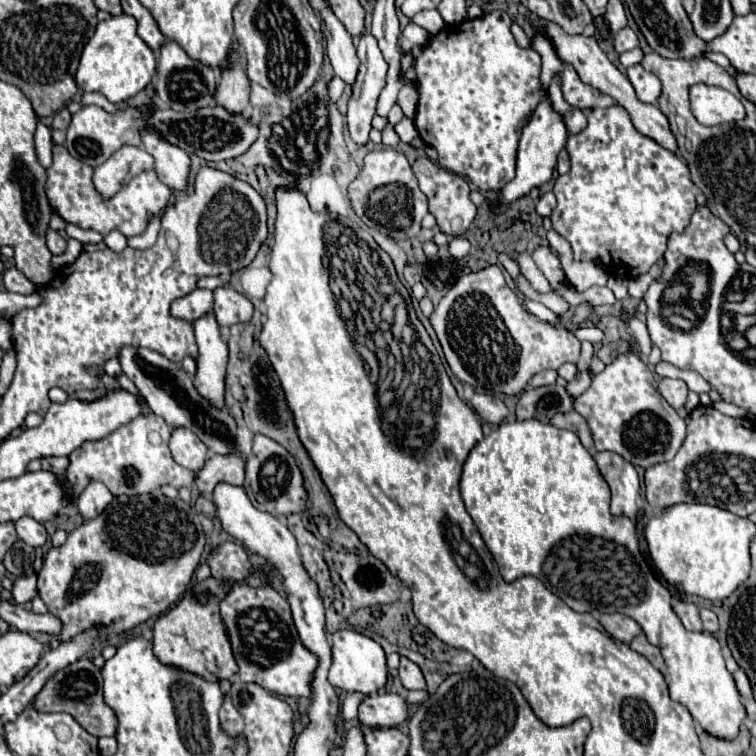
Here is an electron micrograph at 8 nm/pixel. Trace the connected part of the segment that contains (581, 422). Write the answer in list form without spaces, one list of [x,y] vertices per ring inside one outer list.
[[[567,411],[567,413],[557,413],[551,419],[551,425],[559,427],[559,429],[571,429],[583,443],[583,447],[593,447],[593,437],[591,431],[587,427],[587,421],[577,413],[577,411]]]

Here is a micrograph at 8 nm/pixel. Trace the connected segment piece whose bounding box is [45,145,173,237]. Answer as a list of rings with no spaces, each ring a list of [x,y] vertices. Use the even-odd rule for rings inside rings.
[[[61,145],[53,147],[53,165],[47,169],[47,185],[45,185],[53,211],[59,213],[67,223],[73,223],[81,229],[99,231],[101,235],[107,235],[115,229],[127,237],[143,233],[149,221],[161,215],[161,211],[165,209],[165,205],[173,195],[171,189],[163,185],[163,181],[159,181],[153,169],[139,173],[135,179],[131,179],[131,183],[125,189],[121,189],[109,201],[101,199],[101,195],[93,187],[91,177],[93,177],[93,169],[89,165],[71,157],[65,147]]]

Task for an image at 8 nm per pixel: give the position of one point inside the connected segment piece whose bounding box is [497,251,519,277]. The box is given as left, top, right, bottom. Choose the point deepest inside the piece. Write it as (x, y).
(509, 265)

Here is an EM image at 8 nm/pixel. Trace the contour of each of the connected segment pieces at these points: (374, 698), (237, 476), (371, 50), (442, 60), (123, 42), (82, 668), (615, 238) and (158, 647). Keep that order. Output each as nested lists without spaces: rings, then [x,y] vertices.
[[[373,693],[359,705],[359,721],[365,727],[397,727],[407,717],[409,707],[399,693]]]
[[[211,455],[205,467],[195,475],[195,485],[201,495],[213,495],[217,483],[229,483],[243,487],[245,463],[239,455]]]
[[[371,33],[361,35],[359,45],[357,45],[357,57],[361,61],[359,67],[359,75],[357,81],[353,85],[353,95],[349,101],[349,111],[347,111],[347,127],[349,127],[349,135],[355,143],[367,143],[369,141],[369,131],[371,131],[371,119],[375,115],[375,105],[379,99],[379,93],[385,85],[385,77],[387,77],[387,61],[383,59],[383,53],[375,41],[375,37]]]
[[[489,11],[477,19],[467,19],[459,25],[447,25],[431,37],[415,63],[419,75],[419,103],[415,127],[425,141],[439,153],[439,165],[465,175],[481,191],[499,191],[515,177],[515,133],[529,123],[535,107],[543,99],[539,83],[541,57],[531,47],[521,49],[511,31],[511,17],[505,11]]]
[[[117,15],[97,25],[95,35],[89,39],[81,53],[81,63],[75,81],[83,91],[99,91],[111,103],[123,103],[143,91],[155,75],[155,53],[135,33],[137,21],[131,15]]]
[[[81,657],[79,661],[67,665],[55,677],[51,677],[51,681],[47,681],[47,685],[35,697],[35,707],[37,707],[37,711],[47,711],[47,713],[53,713],[53,711],[69,713],[95,737],[115,735],[115,729],[117,729],[117,715],[103,701],[101,671],[93,665],[93,661],[89,657]]]
[[[619,105],[593,109],[589,113],[589,125],[577,135],[569,135],[567,151],[571,157],[571,171],[555,181],[553,193],[557,197],[557,207],[551,215],[553,229],[571,243],[575,259],[597,261],[611,273],[621,275],[641,275],[649,271],[649,267],[663,257],[669,233],[683,231],[697,207],[695,185],[685,161],[657,141],[641,135],[633,127],[629,113]]]
[[[213,577],[199,581],[183,595],[183,599],[171,611],[155,621],[153,653],[163,665],[195,673],[207,681],[231,679],[237,673],[225,623],[219,615],[219,601],[225,597],[225,591],[227,587]]]

